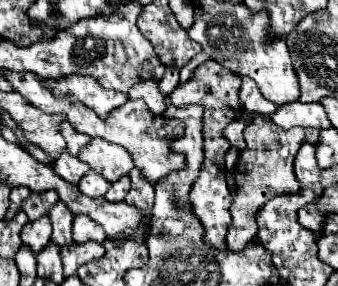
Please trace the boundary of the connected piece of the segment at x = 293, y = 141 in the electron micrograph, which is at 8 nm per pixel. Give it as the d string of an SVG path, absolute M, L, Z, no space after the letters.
M258 116L258 120L244 130L244 140L248 142L248 148L242 150L242 156L238 160L238 168L234 168L236 178L236 192L234 202L230 206L232 212L232 224L226 234L226 246L230 252L240 252L254 236L256 236L256 212L262 208L268 200L280 194L294 194L300 190L300 184L294 176L294 156L304 142L304 128L292 128L282 130L278 128L270 118Z

